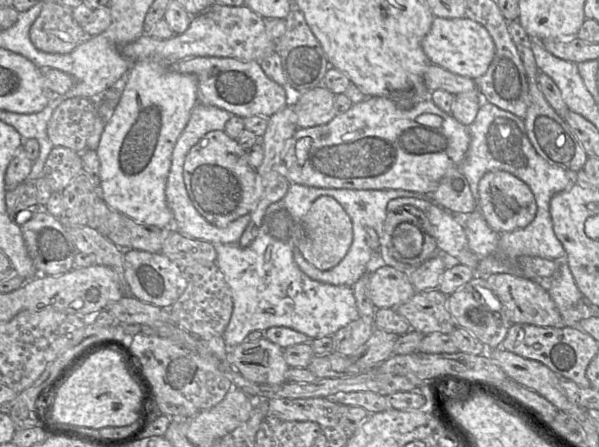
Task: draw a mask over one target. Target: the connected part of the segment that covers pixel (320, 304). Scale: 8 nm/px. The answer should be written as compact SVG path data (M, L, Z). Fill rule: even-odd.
M291 183L286 195L267 208L258 235L250 246L241 248L239 245L214 244L217 252L216 265L224 274L233 299L232 315L223 333L228 349L244 342L246 336L252 331L266 331L271 327L287 327L314 340L332 336L341 328L360 318L352 287L336 286L311 279L300 270L294 261L295 244L276 239L269 232L271 218L282 209L286 210L296 223L301 223L312 203L320 197L308 195L308 189L315 188Z

